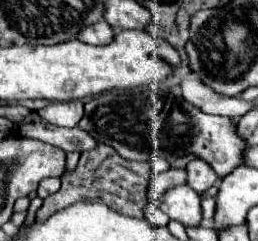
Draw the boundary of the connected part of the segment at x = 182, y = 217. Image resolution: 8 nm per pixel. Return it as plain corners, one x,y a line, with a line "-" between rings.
185,183
165,191
157,197
157,207
169,215
169,219
183,225
197,225
201,221
201,197

